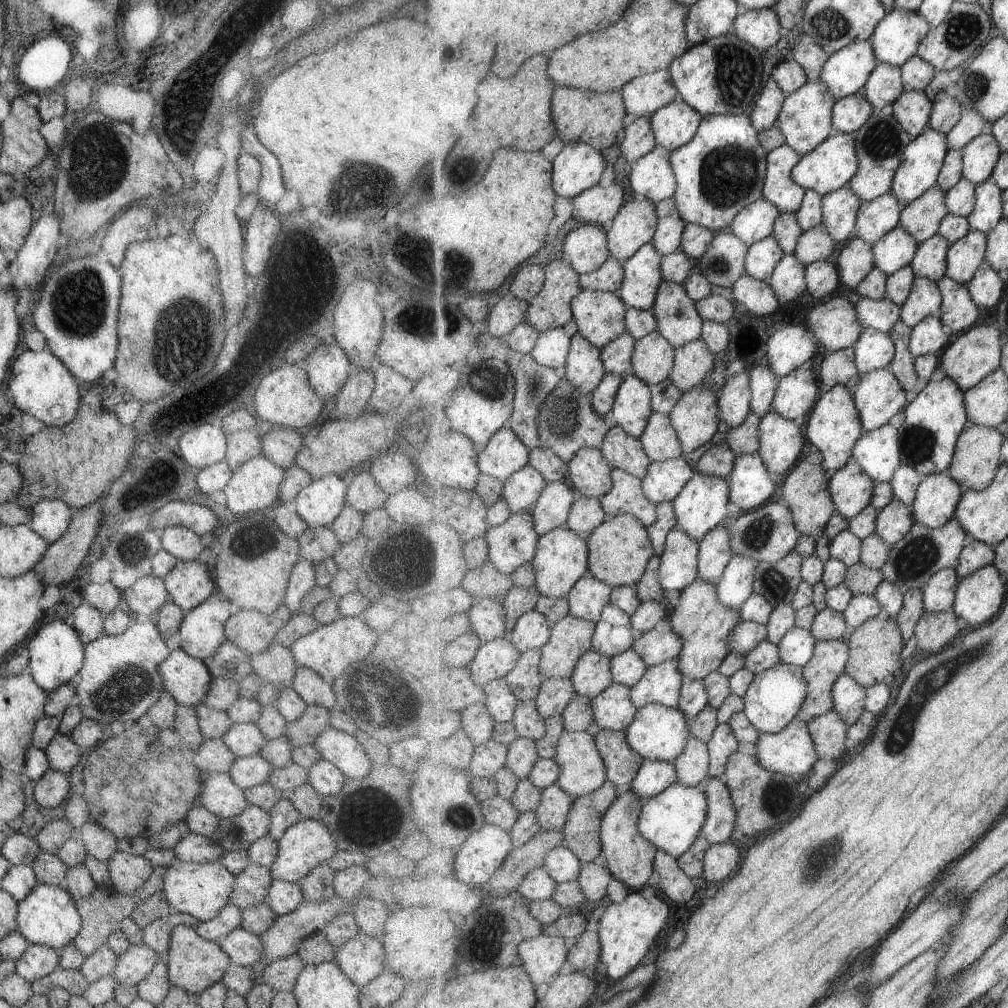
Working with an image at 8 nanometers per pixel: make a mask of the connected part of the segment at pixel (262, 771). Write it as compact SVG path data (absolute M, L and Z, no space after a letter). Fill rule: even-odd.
M257 753L235 757L228 768L227 774L235 785L246 789L265 782L272 770L272 766Z

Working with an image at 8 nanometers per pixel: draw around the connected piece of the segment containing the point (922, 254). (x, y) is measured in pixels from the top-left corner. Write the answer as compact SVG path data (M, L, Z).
M935 235L919 245L918 253L910 264L917 277L939 282L947 276L950 242L943 235Z

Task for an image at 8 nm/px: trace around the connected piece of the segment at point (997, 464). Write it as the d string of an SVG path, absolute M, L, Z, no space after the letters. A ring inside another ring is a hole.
M969 422L959 437L958 448L955 448L954 462L948 473L960 482L963 490L981 490L991 486L1003 464L1002 448L1006 442L1006 437L1006 432L999 430L998 427Z

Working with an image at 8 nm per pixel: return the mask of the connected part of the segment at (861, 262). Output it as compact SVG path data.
M854 236L842 248L837 266L844 285L855 290L876 267L874 244Z

